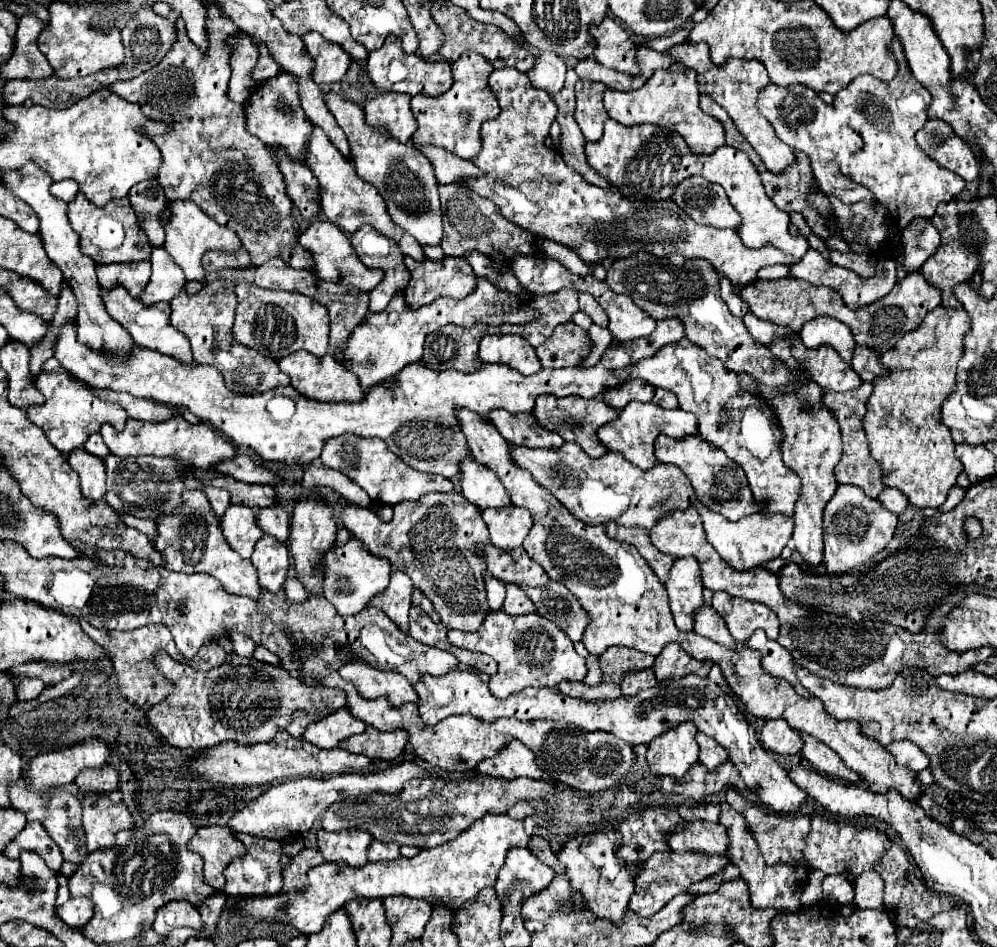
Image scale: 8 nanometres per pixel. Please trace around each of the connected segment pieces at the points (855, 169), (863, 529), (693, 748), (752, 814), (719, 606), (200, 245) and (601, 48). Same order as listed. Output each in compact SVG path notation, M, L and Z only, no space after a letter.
M895 36L891 50L899 62L899 72L893 82L881 82L873 76L857 76L847 88L835 94L833 106L849 114L849 126L863 138L863 148L853 162L843 164L843 174L865 186L879 204L889 208L891 218L899 228L913 218L933 218L939 202L949 202L965 188L965 180L931 160L915 140L917 130L925 126L931 94L921 86L907 64L903 44Z
M841 484L835 496L825 506L823 514L823 528L825 528L825 568L829 574L845 574L853 568L861 568L863 564L871 562L877 552L881 552L893 532L897 528L897 516L881 506L881 502L869 498L857 486Z
M683 722L657 736L647 748L647 762L651 772L659 776L681 778L699 758L695 734L695 724Z
M729 788L727 790L727 802L747 818L747 824L755 836L755 840L761 846L761 854L767 864L779 864L779 862L793 862L795 858L803 856L805 838L809 834L809 816L807 814L767 814L747 798L739 794L739 790Z
M715 592L713 608L723 616L731 636L737 642L747 642L755 630L765 630L767 638L771 640L777 640L779 636L779 618L765 604L733 598L725 592Z
M185 200L169 202L167 208L165 208L165 214L163 214L163 226L165 226L165 232L167 232L163 248L175 260L175 264L185 272L187 280L202 280L205 278L206 272L201 265L201 259L207 250L233 252L233 250L241 248L239 236L235 232L219 226L195 202L185 202Z
M605 18L601 24L589 26L589 32L597 42L595 52L593 52L593 58L597 62L601 62L607 68L631 74L631 76L641 74L635 62L637 46L615 20Z

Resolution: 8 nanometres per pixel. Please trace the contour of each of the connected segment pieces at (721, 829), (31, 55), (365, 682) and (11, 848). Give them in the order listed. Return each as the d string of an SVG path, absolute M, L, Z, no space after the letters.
M695 820L695 822L681 822L677 832L667 838L671 850L685 852L701 852L701 854L725 854L727 852L727 834L725 826L719 822Z
M25 14L19 20L17 36L15 36L15 50L13 56L1 66L1 76L7 80L13 78L27 78L27 80L45 80L53 76L53 68L49 66L47 58L37 48L37 36L49 24L39 20L35 14Z
M347 654L347 656L349 658L339 668L339 674L341 678L351 680L361 692L361 696L371 698L371 700L385 696L395 706L401 706L405 702L417 702L417 692L407 682L407 678L401 676L399 672L377 670L353 654Z
M27 822L25 828L13 838L13 842L9 842L3 854L11 860L17 860L21 850L37 852L45 860L45 864L55 872L59 872L63 864L61 850L57 850L57 844L45 834L45 828L39 822Z

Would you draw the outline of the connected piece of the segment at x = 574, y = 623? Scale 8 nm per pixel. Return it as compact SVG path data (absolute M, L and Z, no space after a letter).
M549 580L545 586L525 586L523 590L525 594L529 594L539 616L561 626L561 630L565 630L565 634L573 642L581 640L585 626L589 626L589 614L585 614L577 598L569 594L569 590L561 582Z

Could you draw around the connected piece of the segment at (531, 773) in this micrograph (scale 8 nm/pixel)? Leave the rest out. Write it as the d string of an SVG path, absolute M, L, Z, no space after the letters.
M511 740L507 746L503 746L493 758L485 758L476 767L477 776L499 776L499 778L535 778L541 780L543 771L535 764L535 754L523 746L519 740Z

